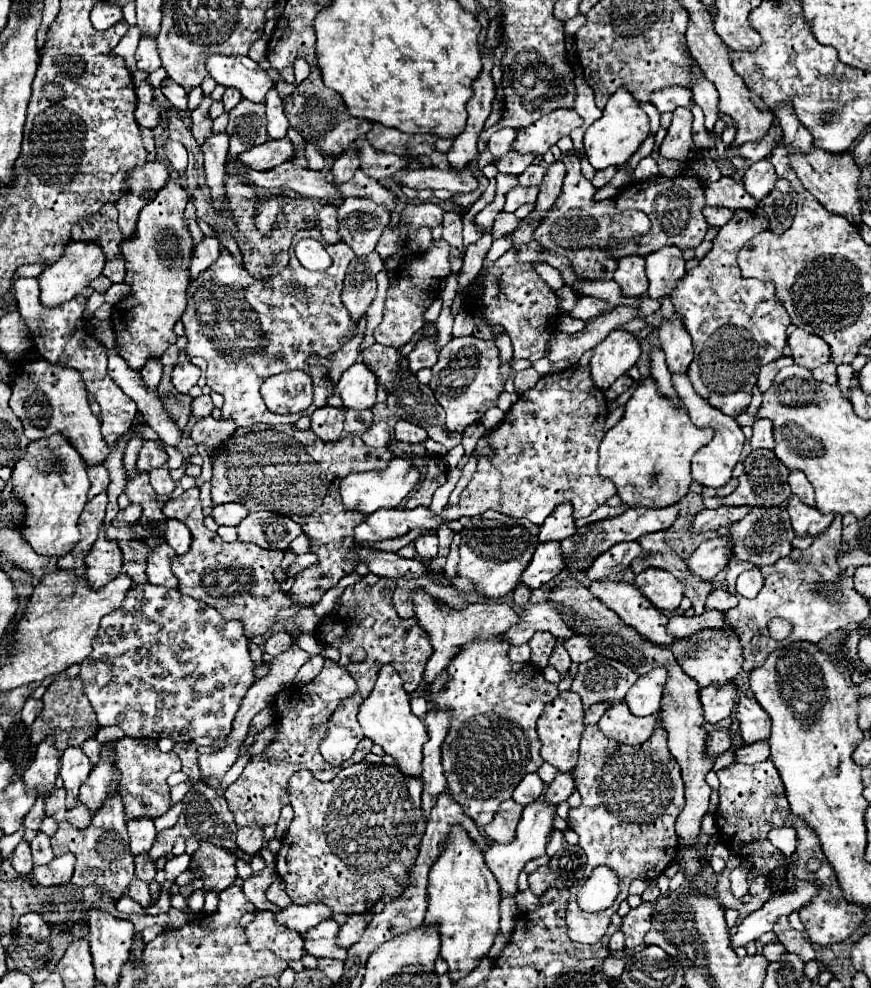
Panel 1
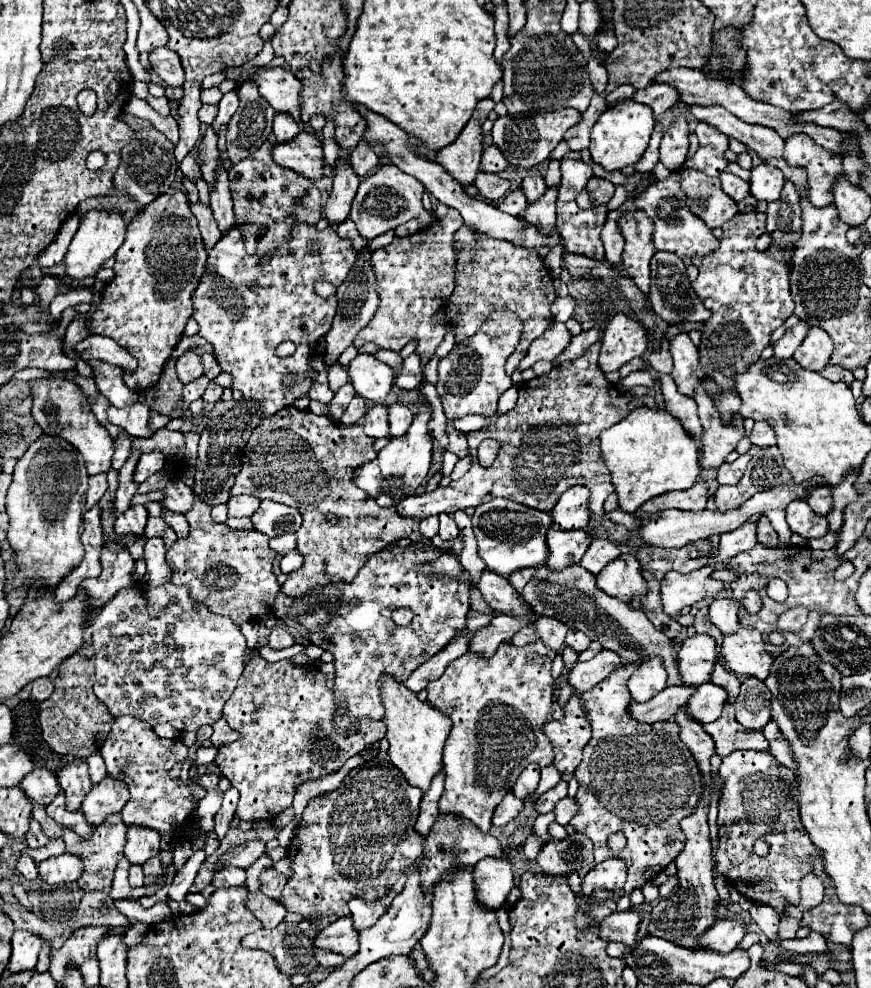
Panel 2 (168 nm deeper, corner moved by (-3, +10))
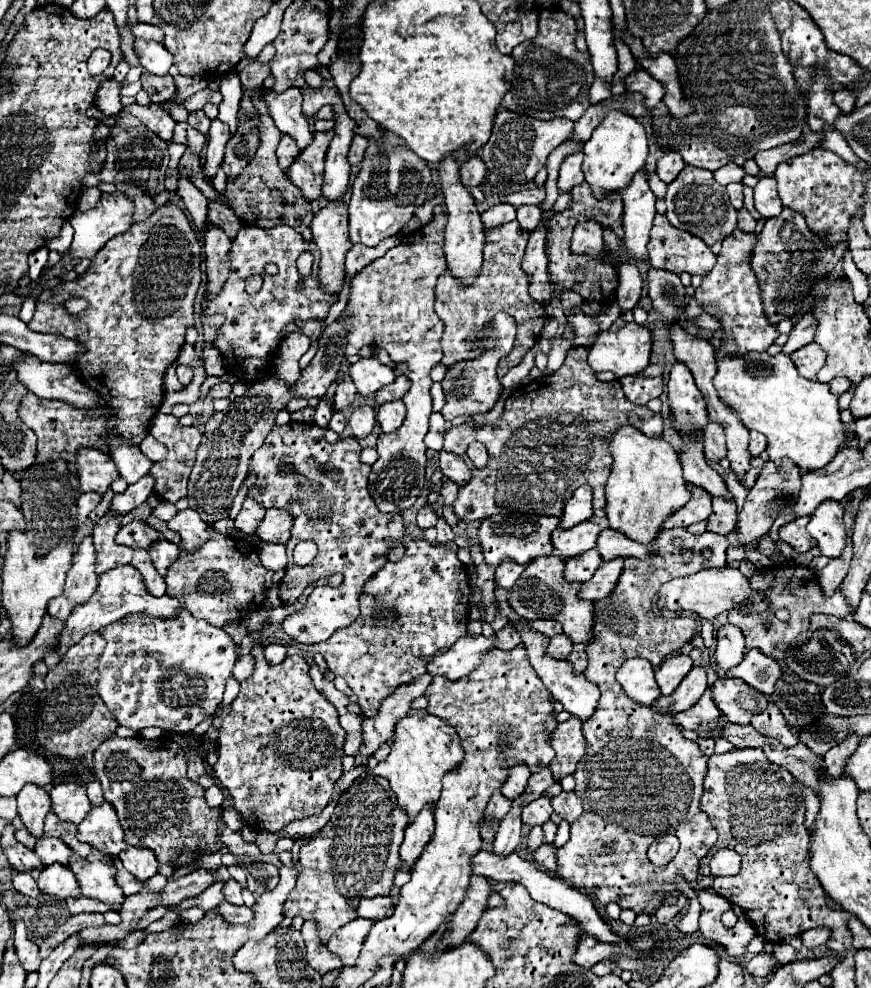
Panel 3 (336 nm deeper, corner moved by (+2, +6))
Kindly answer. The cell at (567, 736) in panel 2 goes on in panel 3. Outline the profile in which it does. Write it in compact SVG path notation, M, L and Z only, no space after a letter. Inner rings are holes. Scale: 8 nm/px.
M570 717L566 723L560 723L552 733L552 747L556 757L550 763L554 781L560 781L566 775L572 775L578 761L584 757L586 739L582 735L582 721Z

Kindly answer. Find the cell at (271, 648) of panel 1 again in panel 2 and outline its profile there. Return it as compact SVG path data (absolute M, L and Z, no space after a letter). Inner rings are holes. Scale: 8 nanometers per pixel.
M275 627L267 639L267 645L273 649L285 649L285 647L291 647L293 643L295 643L293 635L283 627Z

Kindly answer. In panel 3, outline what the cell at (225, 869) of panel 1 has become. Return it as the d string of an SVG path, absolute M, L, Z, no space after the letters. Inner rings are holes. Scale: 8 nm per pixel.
M234 879L226 881L226 885L224 885L224 897L232 905L244 905L244 901L242 901L242 887Z

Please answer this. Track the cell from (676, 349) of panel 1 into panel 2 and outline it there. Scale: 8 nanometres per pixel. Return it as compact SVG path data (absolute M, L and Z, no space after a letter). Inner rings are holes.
M679 333L673 339L669 339L669 353L675 363L671 377L675 379L681 393L693 397L695 385L701 381L699 371L697 371L697 359L699 359L697 347L693 345L687 333Z

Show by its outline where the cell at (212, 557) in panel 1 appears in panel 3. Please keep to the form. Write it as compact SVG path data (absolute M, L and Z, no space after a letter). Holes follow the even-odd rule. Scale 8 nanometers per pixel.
M212 527L208 529L212 539L194 553L180 553L166 575L166 595L176 597L196 617L210 621L214 627L224 627L230 621L238 621L240 615L254 611L266 597L264 575L266 569L260 565L258 549L244 539L230 539Z

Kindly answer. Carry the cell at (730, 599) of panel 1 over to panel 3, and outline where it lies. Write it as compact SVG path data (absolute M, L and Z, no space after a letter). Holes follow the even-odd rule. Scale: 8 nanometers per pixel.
M726 623L718 629L718 635L716 635L716 665L726 671L726 669L732 669L736 665L740 665L740 661L744 659L744 653L746 653L746 647L744 647L744 635L738 627Z

